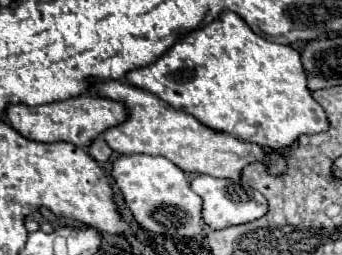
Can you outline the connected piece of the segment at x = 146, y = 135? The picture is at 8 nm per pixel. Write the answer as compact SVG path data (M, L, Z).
M109 80L109 82L93 82L93 90L99 96L111 98L125 102L129 110L129 120L125 120L119 126L109 128L103 138L111 146L113 152L117 154L153 154L153 156L163 156L177 164L181 170L191 172L191 174L209 174L215 178L229 178L229 180L239 180L243 174L243 168L251 162L261 162L267 166L267 172L271 176L283 176L287 172L287 158L277 152L269 150L265 152L259 144L243 142L227 132L219 132L213 128L207 128L195 116L175 110L169 104L163 104L155 94L135 88L135 86L125 86L121 82Z

